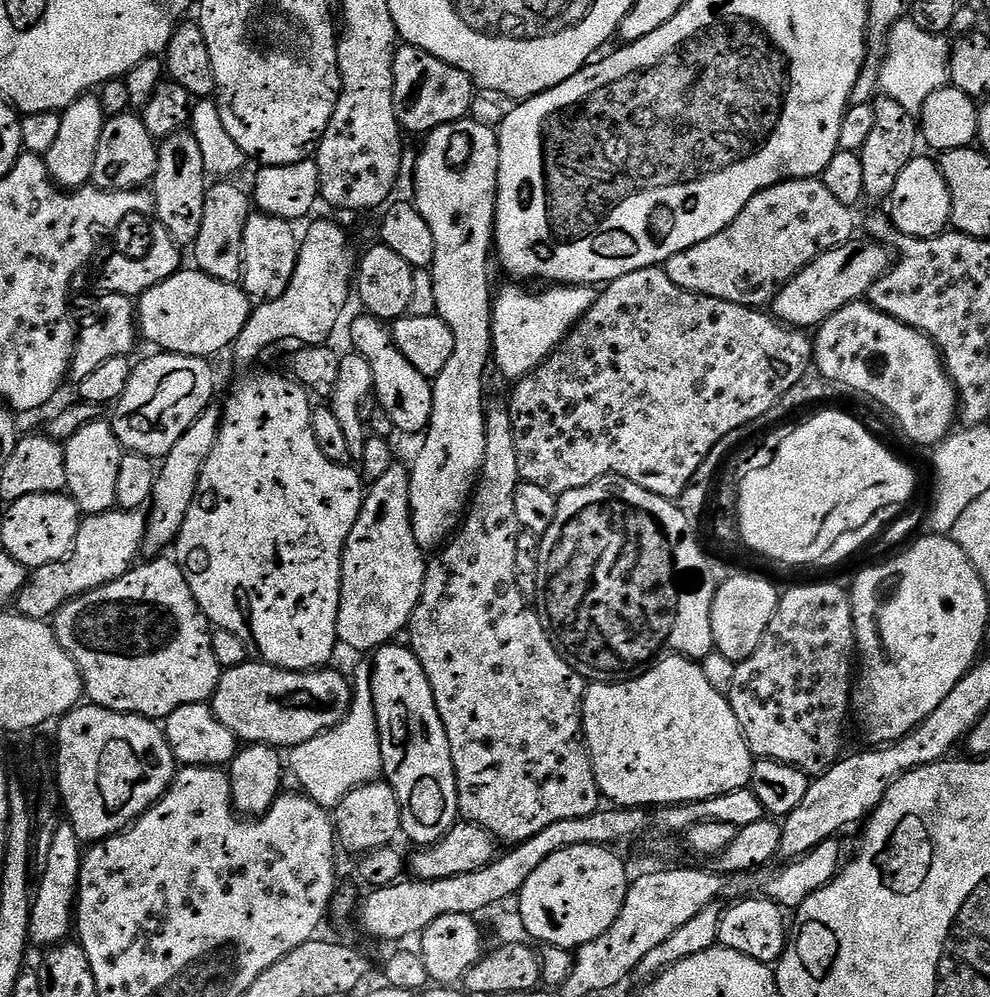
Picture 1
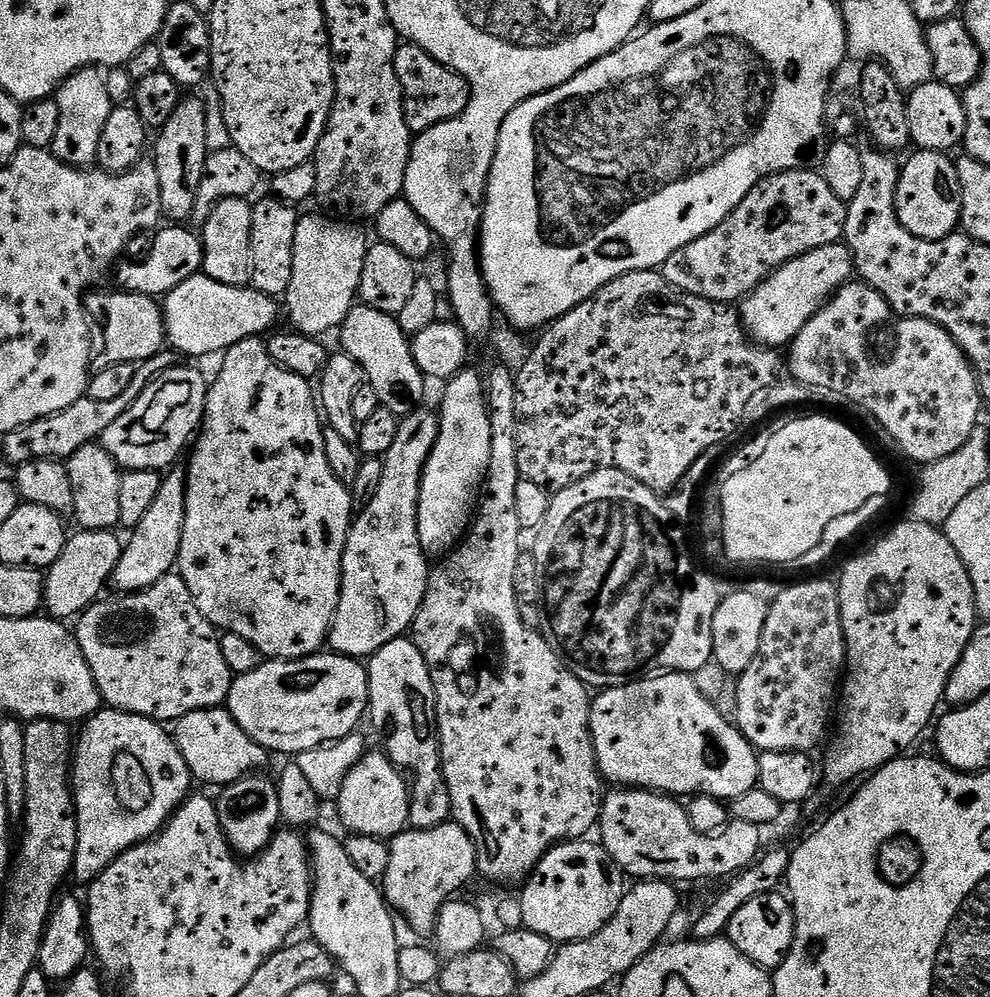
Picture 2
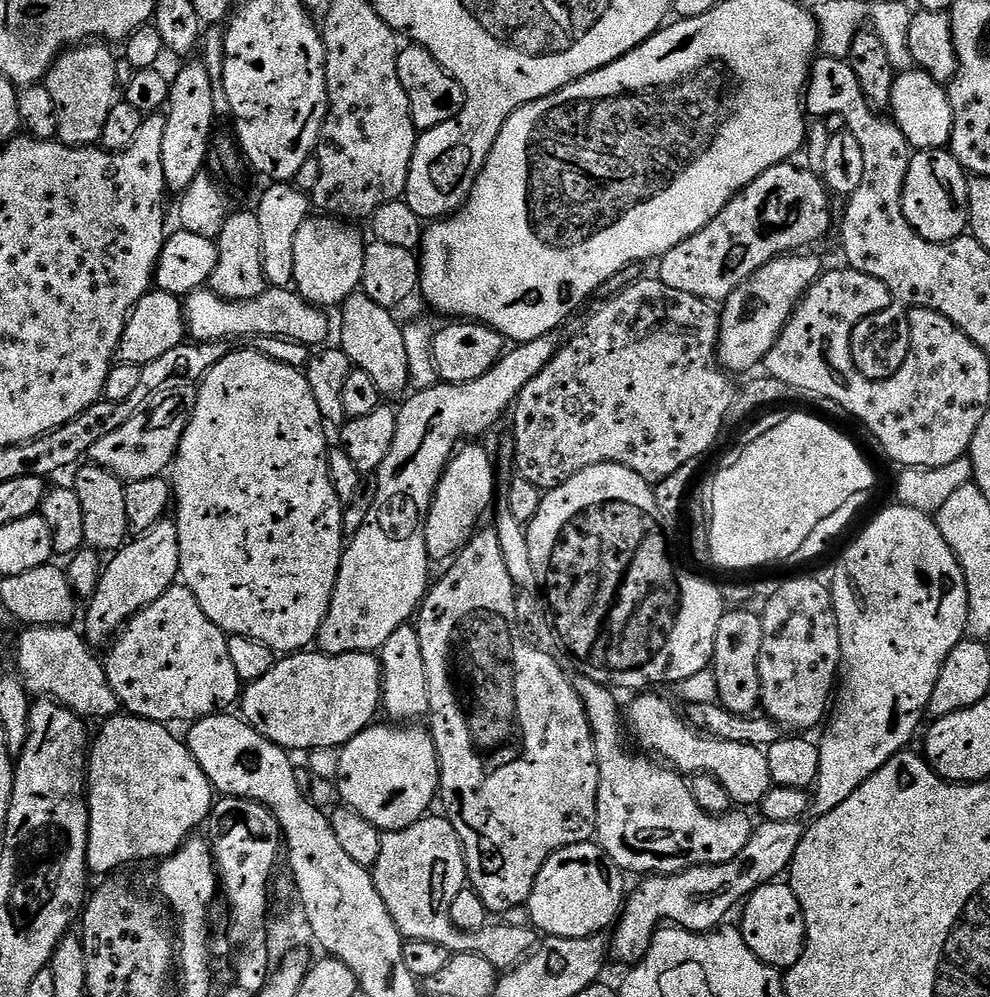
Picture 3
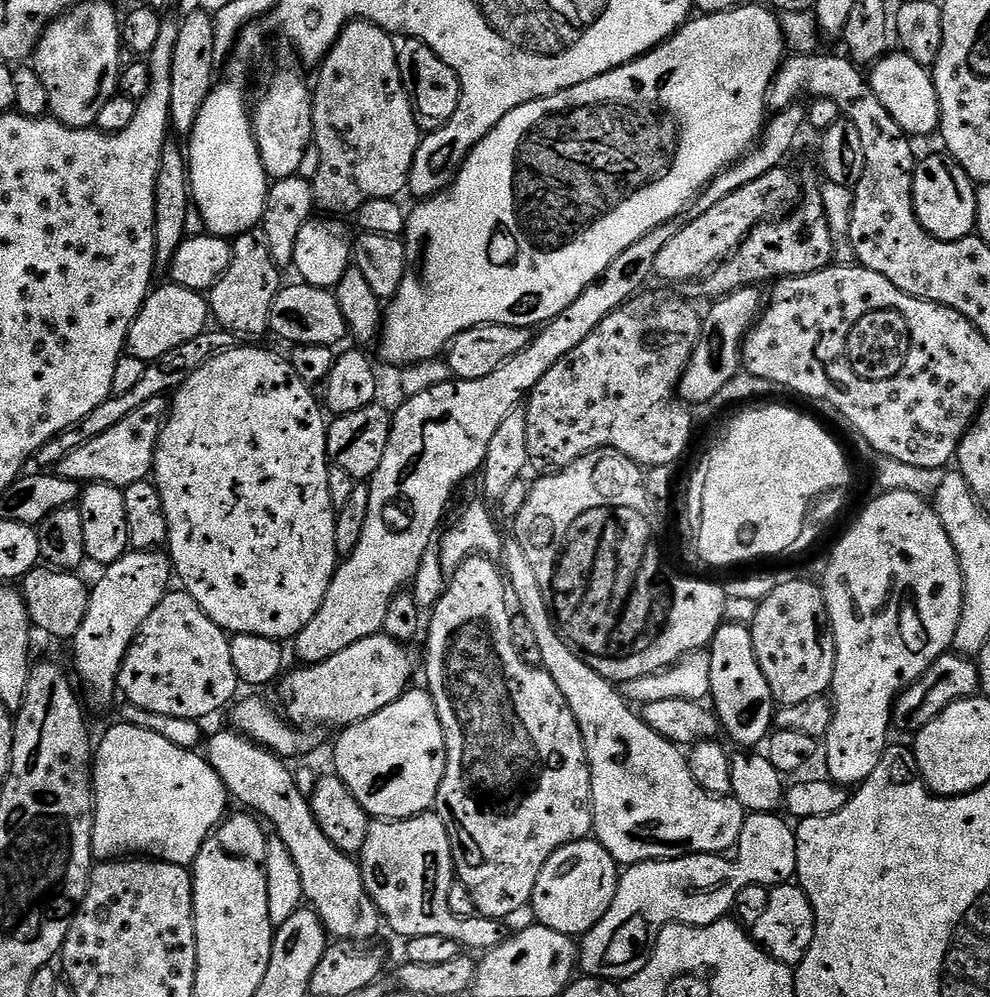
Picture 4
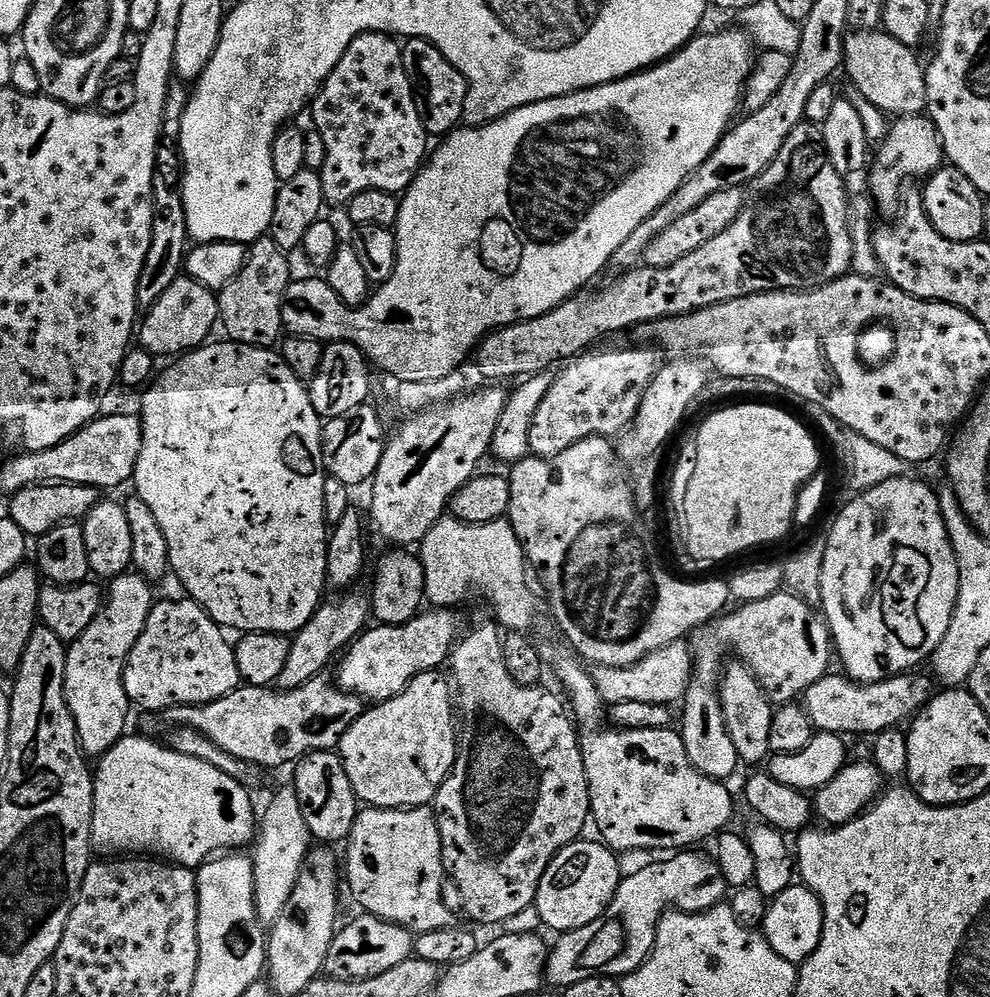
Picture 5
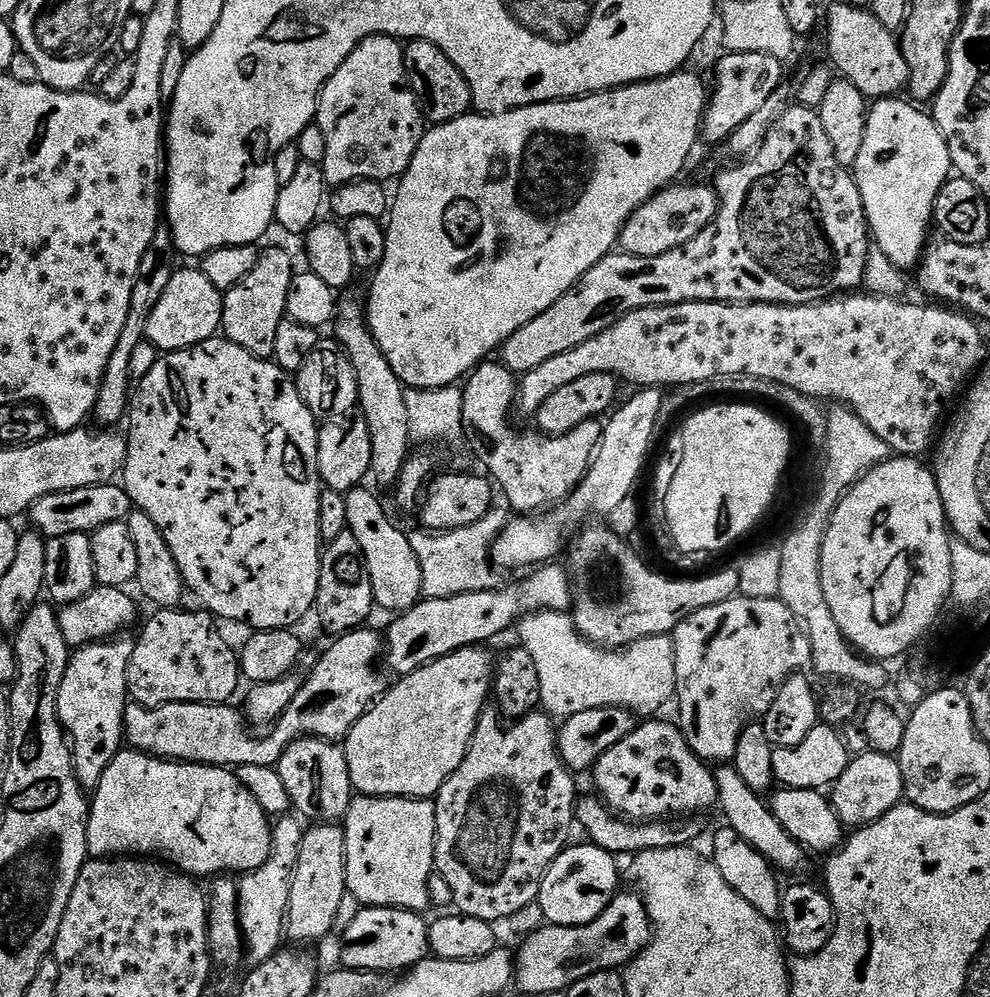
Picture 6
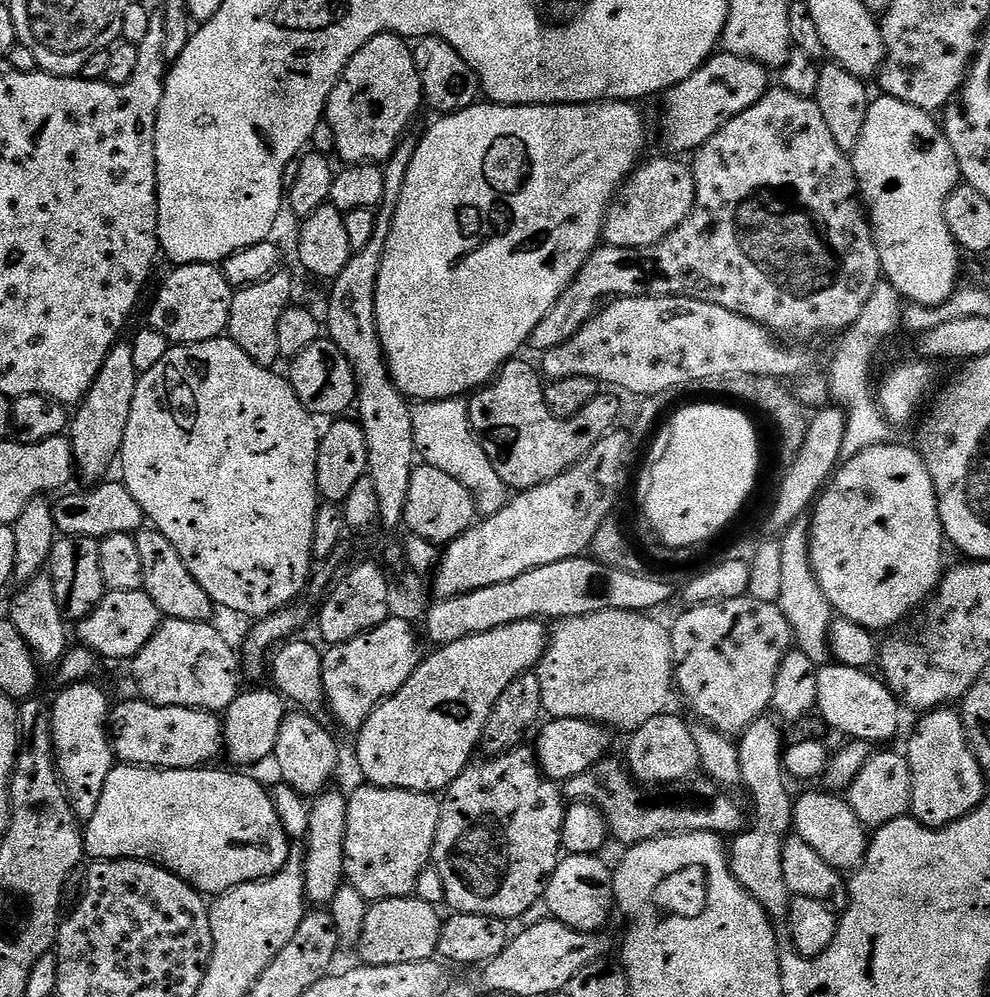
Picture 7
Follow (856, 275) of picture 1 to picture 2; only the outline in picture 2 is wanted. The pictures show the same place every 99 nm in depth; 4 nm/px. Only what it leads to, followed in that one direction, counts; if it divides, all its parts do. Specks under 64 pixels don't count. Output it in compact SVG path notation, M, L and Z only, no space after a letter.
M831 244L830 246L818 246L818 250L810 250L793 260L787 260L777 272L772 272L759 284L750 295L744 297L739 305L740 318L744 322L749 335L757 344L777 350L791 345L792 339L818 314L818 310L827 304L829 298L843 285L849 283L854 276L852 252L847 244Z

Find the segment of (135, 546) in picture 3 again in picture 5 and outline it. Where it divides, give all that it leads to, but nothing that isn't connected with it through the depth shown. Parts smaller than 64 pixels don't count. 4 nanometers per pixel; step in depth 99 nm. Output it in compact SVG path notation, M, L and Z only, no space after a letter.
M139 574L117 576L107 585L104 607L98 618L67 645L64 697L76 723L80 749L85 757L106 755L129 731L130 701L124 689L124 667L130 650L134 650L134 642L138 642L146 626L146 618L150 618L154 603L152 588L153 585Z

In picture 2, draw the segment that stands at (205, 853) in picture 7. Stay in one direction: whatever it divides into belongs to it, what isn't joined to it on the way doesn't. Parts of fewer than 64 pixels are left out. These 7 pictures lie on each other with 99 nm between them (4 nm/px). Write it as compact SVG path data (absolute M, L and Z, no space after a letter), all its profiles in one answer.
M105 707L83 721L81 732L74 744L74 759L70 765L72 795L76 797L78 842L72 863L74 880L87 886L95 880L114 858L128 848L150 840L165 827L173 812L188 799L193 791L194 777L186 766L186 758L178 750L173 733L163 723L138 714L117 712Z

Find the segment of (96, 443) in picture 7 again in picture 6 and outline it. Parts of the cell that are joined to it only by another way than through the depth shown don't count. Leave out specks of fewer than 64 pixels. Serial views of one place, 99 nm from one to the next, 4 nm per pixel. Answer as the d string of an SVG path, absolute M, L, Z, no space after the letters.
M161 226L154 234L154 242L150 242L150 250L146 250L146 258L142 258L142 266L138 270L138 282L134 282L134 294L130 294L130 318L126 318L122 338L118 338L118 346L114 346L114 354L110 354L110 366L106 366L102 390L98 390L98 402L94 413L97 425L116 426L120 419L121 423L129 415L130 393L134 388L130 374L130 358L138 342L142 342L147 337L150 314L154 314L154 306L158 306L158 298L162 298L170 278L174 278L177 267L178 253L176 243L172 240L172 229Z

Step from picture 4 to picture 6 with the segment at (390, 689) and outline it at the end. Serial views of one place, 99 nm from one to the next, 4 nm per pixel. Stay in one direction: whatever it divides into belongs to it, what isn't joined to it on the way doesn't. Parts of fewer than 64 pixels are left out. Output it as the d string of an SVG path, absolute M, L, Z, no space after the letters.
M549 562L537 567L525 580L520 580L517 584L497 586L490 590L478 590L477 592L467 592L466 594L454 594L446 598L421 599L419 604L415 604L408 612L399 613L396 620L386 632L386 664L396 671L397 677L408 676L414 670L418 670L427 664L433 664L438 658L450 654L454 650L463 648L474 648L487 645L487 640L492 640L495 636L500 636L508 627L519 625L526 616L531 616L533 612L547 610L549 612L568 612L574 603L574 580L567 567L559 568L559 563Z

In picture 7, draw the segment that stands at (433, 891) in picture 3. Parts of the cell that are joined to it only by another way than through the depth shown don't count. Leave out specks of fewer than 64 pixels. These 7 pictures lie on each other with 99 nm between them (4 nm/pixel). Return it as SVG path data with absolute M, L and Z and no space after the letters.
M363 787L358 789L356 793L351 793L348 796L348 821L346 822L346 842L344 843L344 875L347 883L352 884L354 890L358 890L358 894L362 894L362 898L369 902L411 896L416 890L418 874L422 874L422 870L429 867L432 858L432 847L434 846L434 838L436 837L438 822L440 821L441 801L435 795L426 792L411 792L405 788Z

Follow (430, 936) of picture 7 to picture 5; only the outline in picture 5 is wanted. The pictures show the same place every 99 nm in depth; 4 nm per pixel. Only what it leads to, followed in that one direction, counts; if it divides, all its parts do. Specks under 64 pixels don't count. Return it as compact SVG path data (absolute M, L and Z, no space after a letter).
M360 914L357 920L341 927L334 942L330 942L330 954L326 954L324 972L333 980L365 980L378 974L386 974L400 963L413 959L414 936L402 924L391 924L377 916Z

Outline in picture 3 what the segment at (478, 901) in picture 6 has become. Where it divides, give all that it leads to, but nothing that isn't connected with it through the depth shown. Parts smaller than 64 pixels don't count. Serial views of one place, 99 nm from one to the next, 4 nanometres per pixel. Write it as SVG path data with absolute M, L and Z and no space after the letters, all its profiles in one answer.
M481 527L468 541L462 551L456 553L447 565L448 573L428 589L424 603L418 609L414 627L418 642L422 642L422 666L426 666L426 686L428 687L428 716L432 741L440 763L439 803L444 803L443 815L452 823L464 847L464 861L468 867L468 884L476 891L478 898L487 906L489 913L501 914L511 907L527 905L534 890L534 882L552 853L566 846L589 843L596 834L596 807L598 806L598 758L592 737L592 727L586 718L584 703L576 693L573 677L564 673L564 668L548 652L527 644L525 633L516 623L516 598L518 589L512 583L502 562L502 546L498 546L495 527Z

